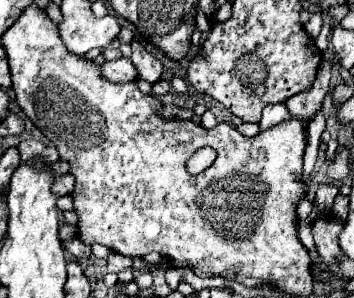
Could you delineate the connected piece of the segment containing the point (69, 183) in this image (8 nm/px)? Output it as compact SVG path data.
M62 174L56 178L56 184L52 186L52 190L58 194L58 196L66 196L74 190L74 176L72 174Z

